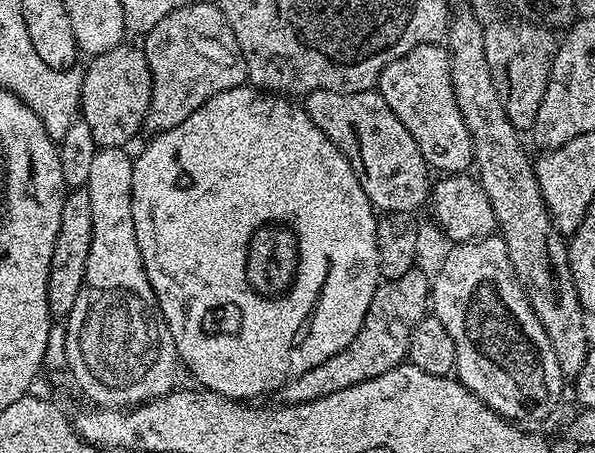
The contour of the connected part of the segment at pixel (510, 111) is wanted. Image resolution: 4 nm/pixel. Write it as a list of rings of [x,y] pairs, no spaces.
[[[490,22],[485,28],[483,49],[487,49],[487,65],[491,65],[495,89],[499,97],[505,100],[505,112],[511,125],[518,129],[529,129],[535,117],[539,117],[539,105],[543,102],[543,93],[547,93],[547,81],[559,39],[550,28],[539,23],[513,22],[517,23]]]

